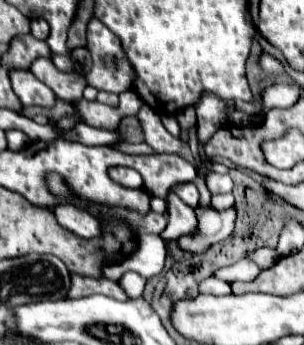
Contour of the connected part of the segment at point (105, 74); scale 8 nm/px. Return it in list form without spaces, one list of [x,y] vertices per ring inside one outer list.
[[[93,18],[87,30],[89,52],[93,56],[93,68],[87,74],[87,84],[97,90],[121,94],[129,90],[135,80],[135,70],[125,54],[119,54],[121,40],[103,22]]]

